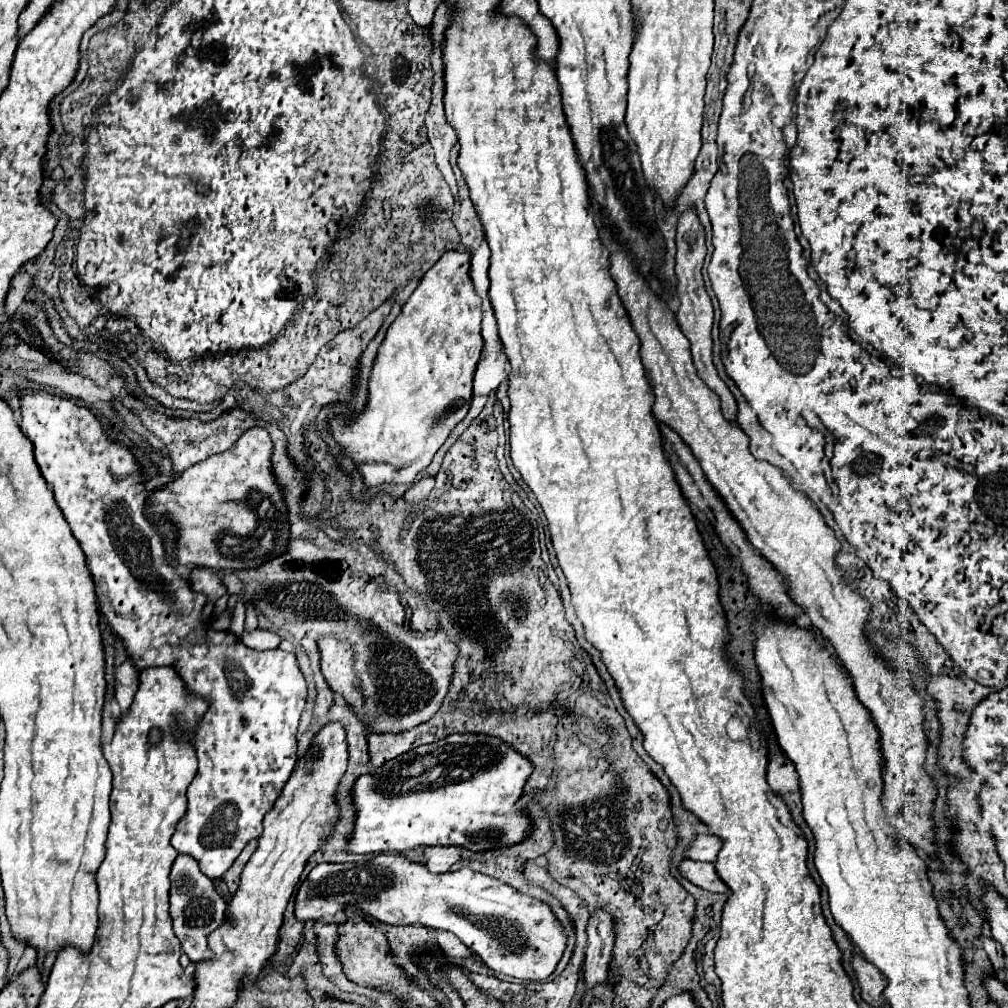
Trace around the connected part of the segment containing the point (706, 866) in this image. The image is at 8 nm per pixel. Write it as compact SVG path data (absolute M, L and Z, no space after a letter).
M684 859L684 861L680 863L680 871L682 871L682 875L684 875L690 883L694 883L694 885L706 889L706 891L728 893L728 887L726 887L726 883L718 877L718 873L716 873L716 869L714 869L714 863L700 863L700 861L692 861L692 859Z

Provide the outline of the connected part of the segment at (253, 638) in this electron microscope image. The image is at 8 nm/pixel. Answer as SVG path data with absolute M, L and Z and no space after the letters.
M256 629L252 633L242 633L242 643L252 647L252 649L258 649L258 651L264 651L264 649L276 649L282 641L280 635L276 633L270 633L270 631L262 631L262 629Z

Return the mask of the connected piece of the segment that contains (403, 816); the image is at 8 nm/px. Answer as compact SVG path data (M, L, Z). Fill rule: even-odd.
M454 733L446 739L440 739L432 745L422 745L416 747L392 761L386 761L378 773L366 773L360 775L354 781L352 787L352 807L356 811L356 819L354 819L354 829L346 841L346 853L348 855L378 855L384 851L406 851L406 849L416 849L416 847L432 847L432 845L458 845L470 851L486 851L486 849L498 849L498 847L506 847L506 845L514 845L518 841L522 841L530 829L530 817L526 817L518 807L516 801L522 795L522 787L528 779L528 773L532 773L532 765L518 755L516 751L512 751L508 745L500 743L500 739L490 739L488 735L472 735L472 733Z

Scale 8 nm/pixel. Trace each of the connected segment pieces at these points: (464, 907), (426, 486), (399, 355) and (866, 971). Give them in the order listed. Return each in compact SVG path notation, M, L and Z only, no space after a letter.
M378 855L370 859L356 859L346 863L320 863L316 865L306 881L300 885L296 895L296 919L320 919L324 915L336 915L348 907L358 907L364 915L374 917L390 925L426 925L444 931L452 931L472 953L476 953L490 969L526 981L544 981L556 969L564 949L566 935L548 909L538 899L520 895L516 889L506 883L492 879L488 875L476 873L472 869L448 871L448 873L430 873L422 863L412 863L404 857Z
M424 477L424 479L420 479L418 483L414 483L414 485L406 491L404 499L408 499L408 503L422 503L422 501L428 499L432 487L434 487L434 479L432 479L432 477Z
M448 251L424 273L416 291L404 303L400 315L388 327L386 337L378 347L368 379L366 407L362 411L336 415L330 419L332 437L338 441L342 453L356 463L364 487L376 487L384 483L412 485L416 475L430 465L434 453L444 445L450 431L468 413L472 399L472 379L484 347L480 335L482 301L474 291L468 269L468 253Z
M852 953L850 963L852 963L852 969L854 969L856 979L858 979L862 999L874 1007L880 1007L884 1003L882 993L886 987L886 981L880 975L880 971L872 963L868 963L860 953Z

